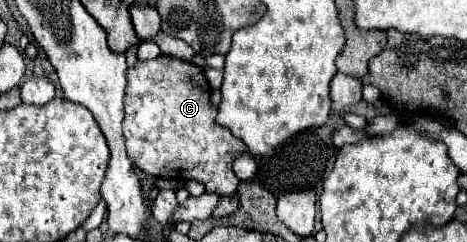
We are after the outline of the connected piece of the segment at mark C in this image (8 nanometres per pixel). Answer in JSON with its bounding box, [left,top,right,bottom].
[123,54,249,196]

